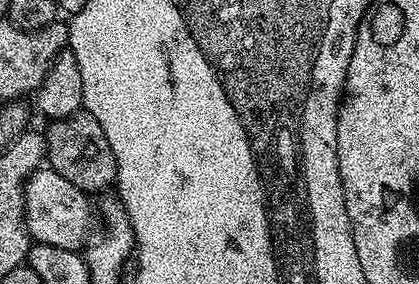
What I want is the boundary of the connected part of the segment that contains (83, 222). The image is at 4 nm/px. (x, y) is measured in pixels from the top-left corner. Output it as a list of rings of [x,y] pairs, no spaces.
[[[42,166],[29,175],[29,180],[25,184],[25,228],[36,243],[59,246],[63,250],[72,252],[84,249],[94,235],[95,204],[89,200],[92,199],[86,192],[79,186],[71,186],[71,182],[67,182],[67,178],[63,178],[63,174],[59,174],[51,167]]]

